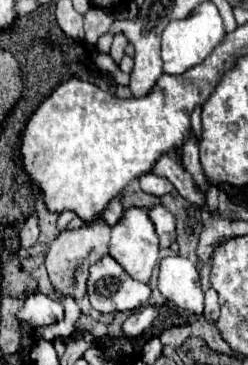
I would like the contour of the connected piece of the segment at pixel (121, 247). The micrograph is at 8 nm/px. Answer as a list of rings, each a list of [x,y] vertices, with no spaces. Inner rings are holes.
[[[128,207],[122,213],[122,219],[112,225],[112,239],[110,239],[110,255],[126,269],[130,277],[136,281],[150,281],[152,269],[158,265],[158,235],[154,229],[154,223],[150,221],[150,207]]]

